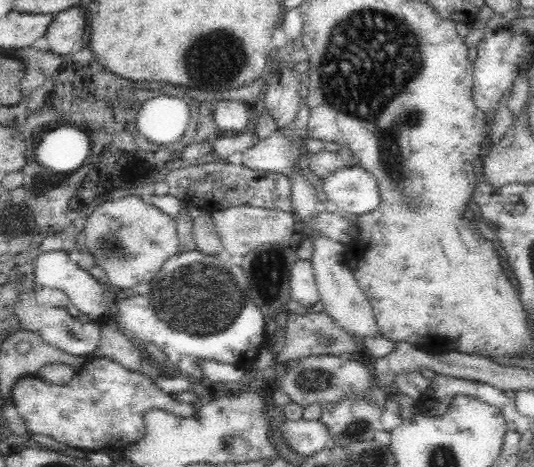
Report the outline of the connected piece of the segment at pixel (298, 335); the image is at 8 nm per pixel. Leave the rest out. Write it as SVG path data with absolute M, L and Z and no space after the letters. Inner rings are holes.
M295 306L290 308L289 311L291 313L287 315L285 342L282 350L275 358L278 363L290 364L308 355L340 354L343 352L343 348L339 344L351 341L351 339L347 339L349 333L339 328L332 317L324 311L307 311L303 315ZM316 331L321 331L325 336L329 336L331 342L333 339L337 339L332 345L332 351L330 343L321 345L318 342L318 339L314 336Z

